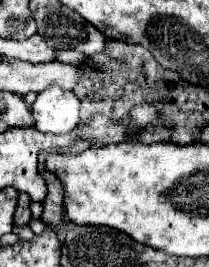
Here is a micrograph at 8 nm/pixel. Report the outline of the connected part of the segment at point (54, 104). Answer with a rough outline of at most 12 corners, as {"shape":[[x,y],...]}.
{"shape":[[51,86],[31,112],[39,132],[67,134],[79,122],[79,98]]}

